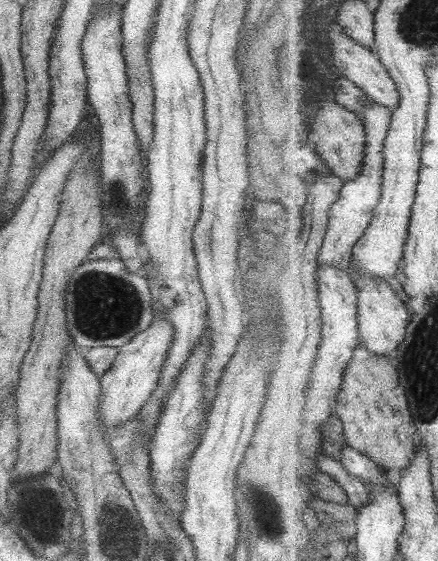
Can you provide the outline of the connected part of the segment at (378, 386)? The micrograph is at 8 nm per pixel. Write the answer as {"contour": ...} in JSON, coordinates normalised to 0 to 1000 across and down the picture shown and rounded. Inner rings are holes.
{"contour":[[[824,608],[783,667],[760,733],[779,745],[795,795],[840,811],[879,840],[920,840],[950,809],[957,784],[938,743],[927,693],[916,686],[906,654],[890,636],[861,636]]]}

